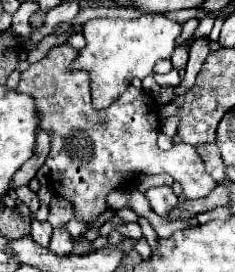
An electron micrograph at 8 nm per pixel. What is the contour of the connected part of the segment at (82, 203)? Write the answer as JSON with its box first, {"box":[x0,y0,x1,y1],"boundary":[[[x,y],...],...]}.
{"box":[17,44,217,220],"boundary":[[[69,44],[51,52],[21,72],[17,92],[31,94],[39,118],[39,130],[51,136],[47,166],[51,168],[53,190],[75,206],[75,218],[93,220],[107,210],[105,198],[133,174],[169,174],[183,186],[185,198],[205,198],[217,184],[205,172],[197,150],[189,144],[175,144],[173,150],[159,150],[159,104],[145,90],[129,86],[109,110],[93,110],[89,102],[89,76],[69,72],[77,50]]]}

